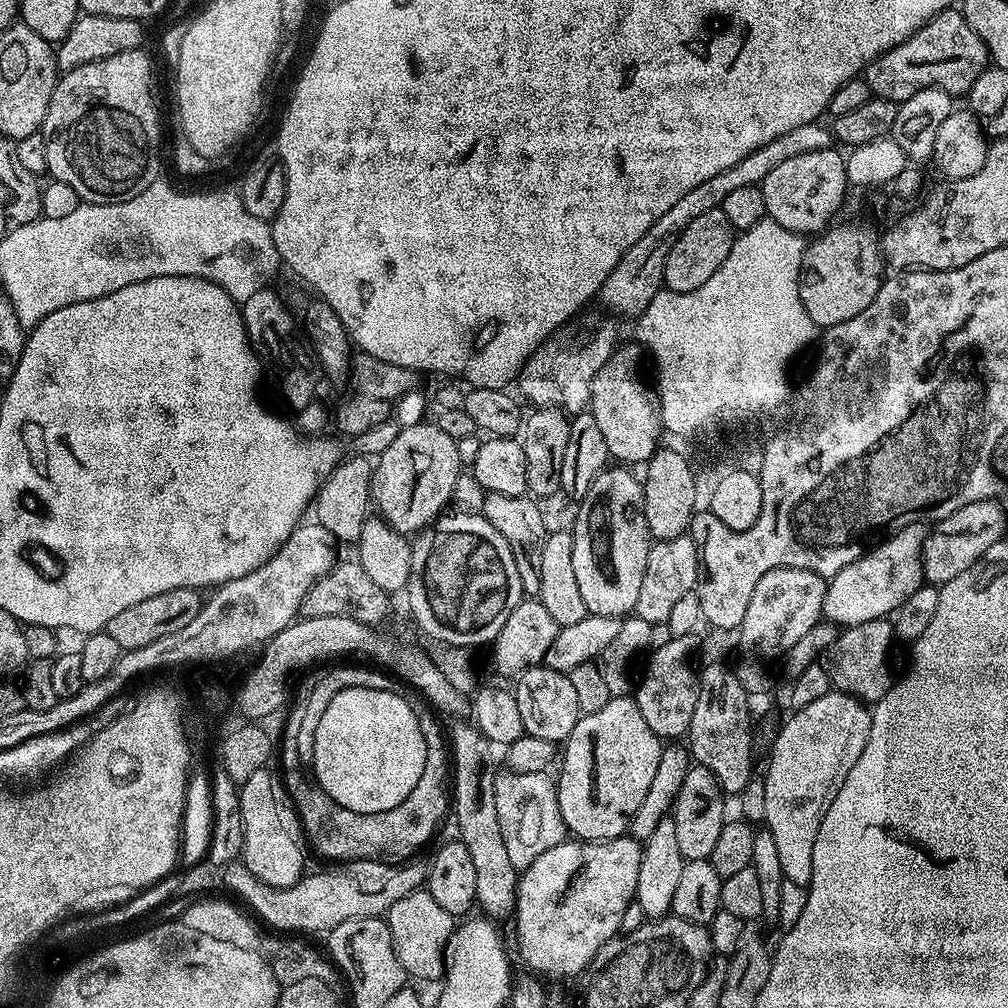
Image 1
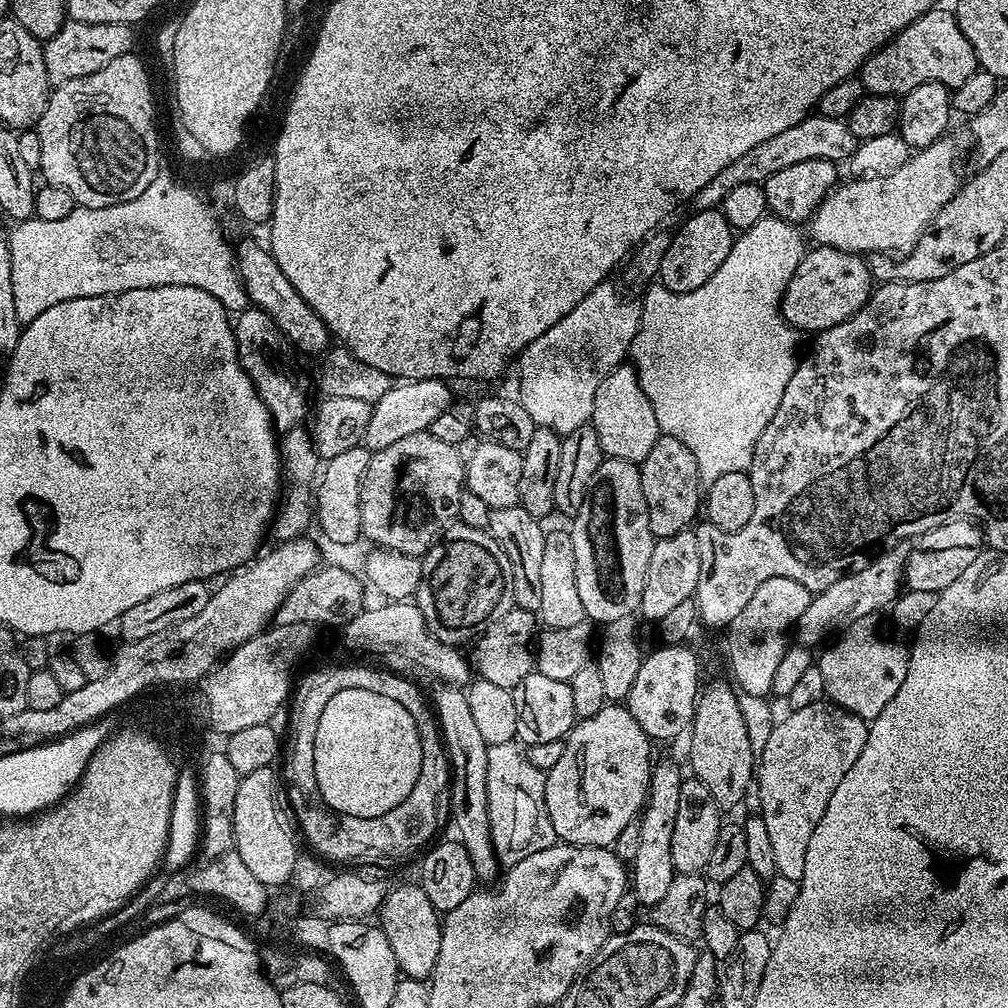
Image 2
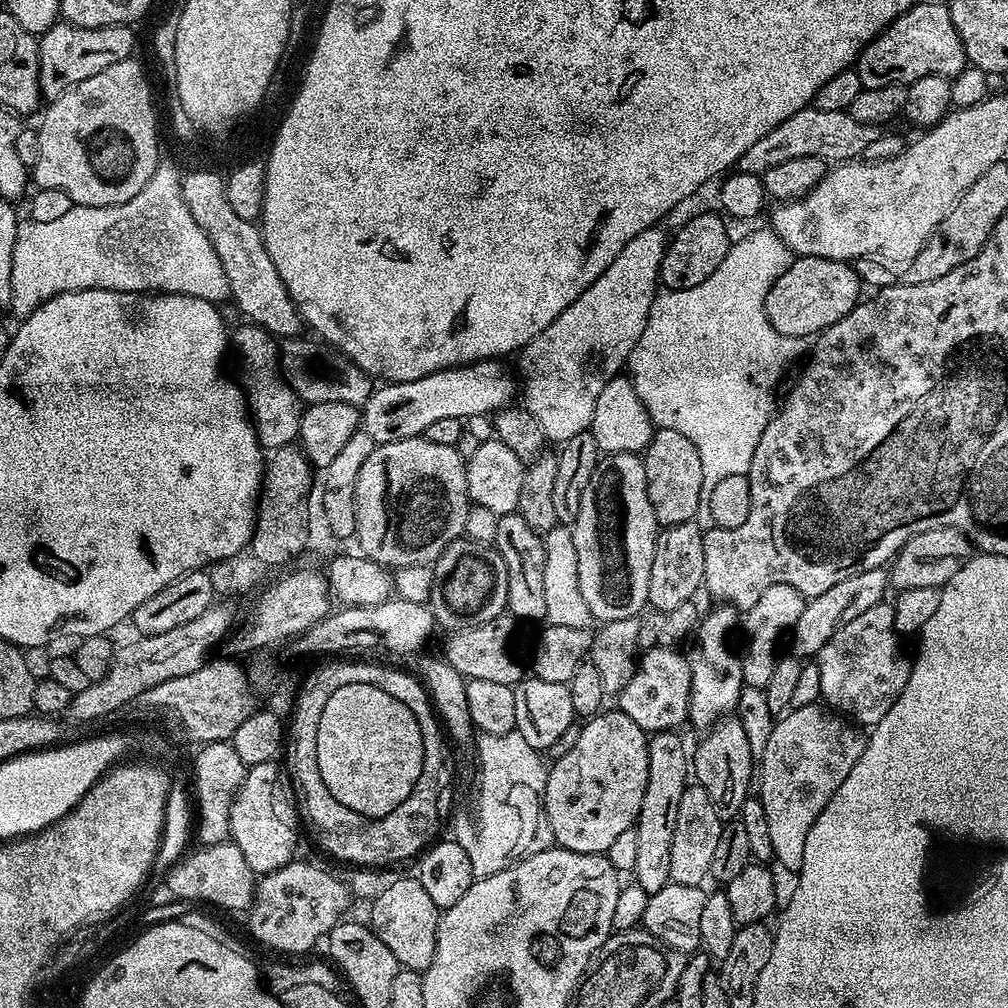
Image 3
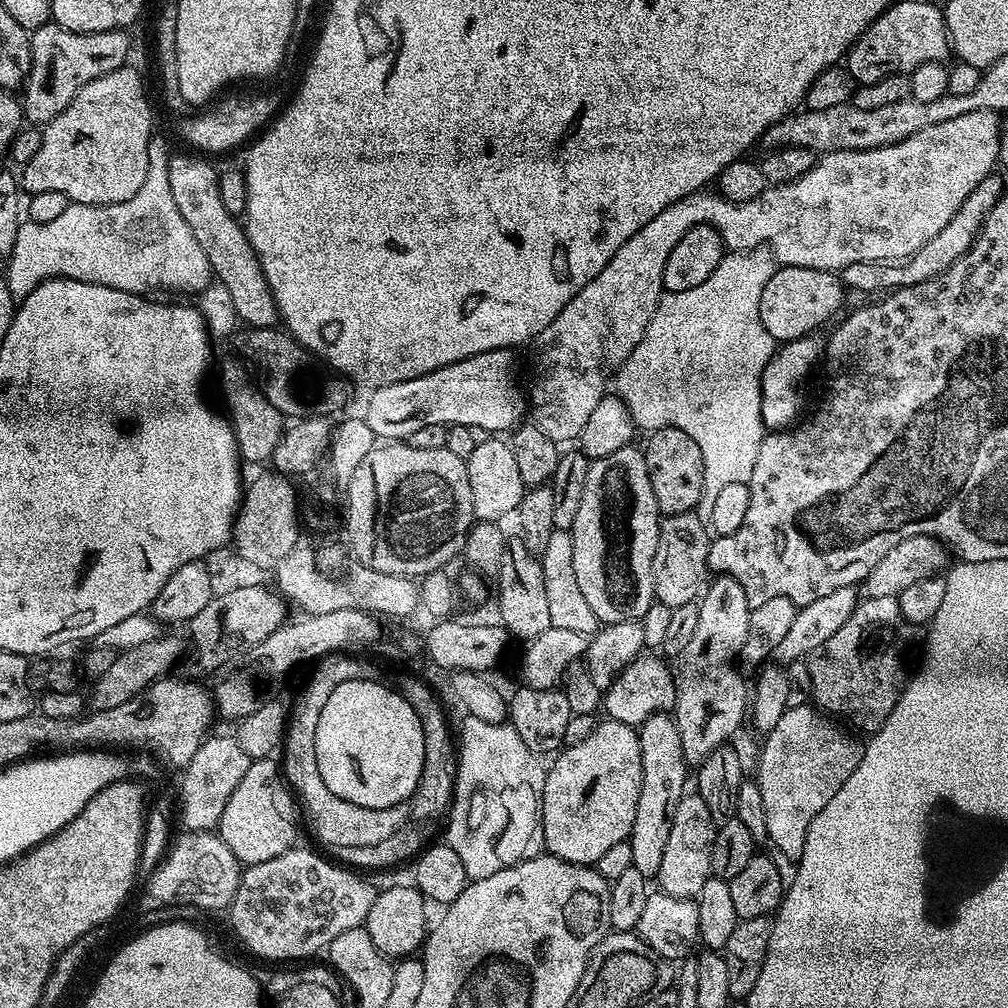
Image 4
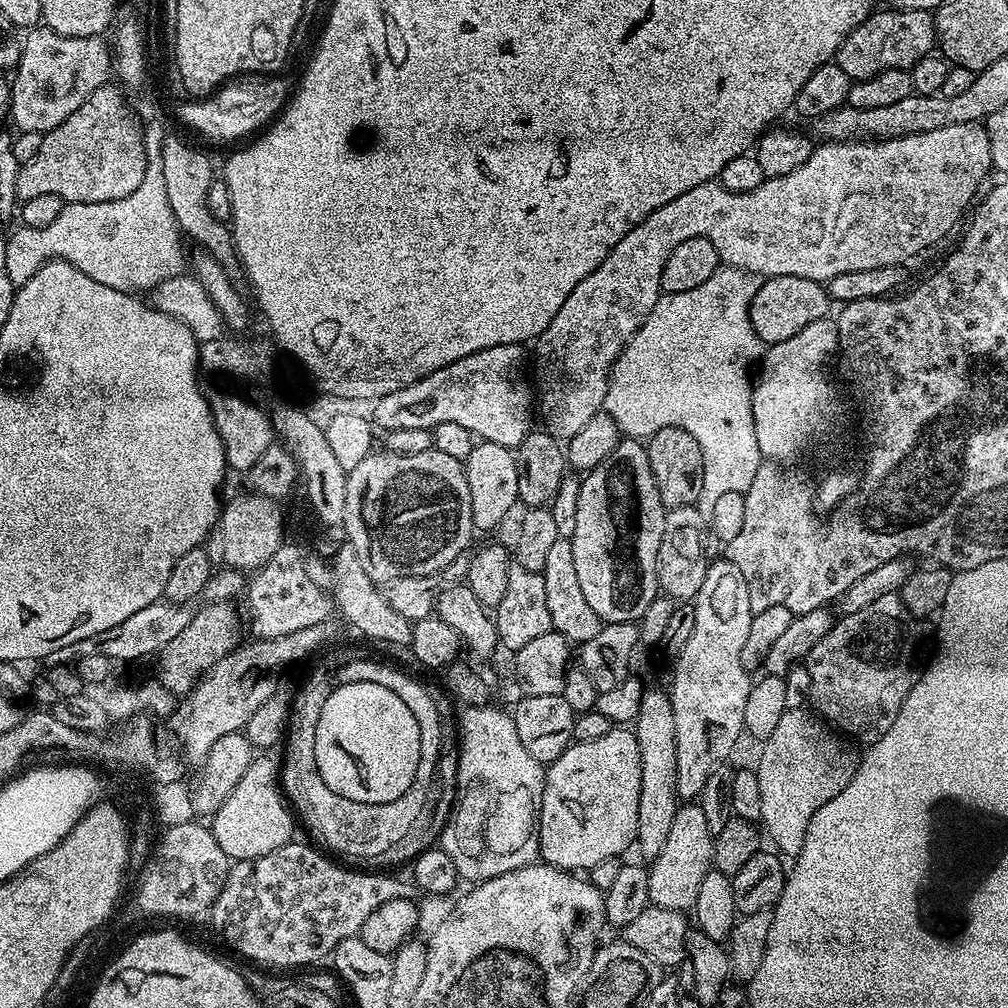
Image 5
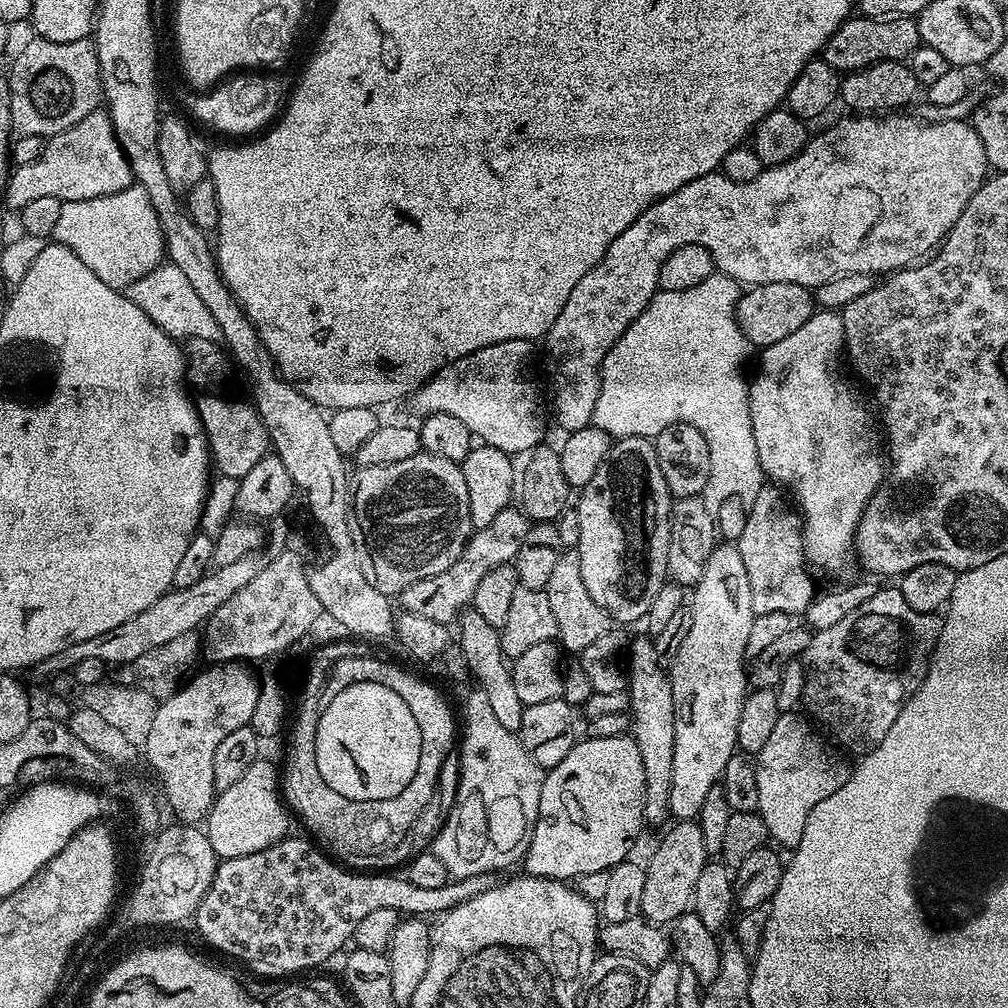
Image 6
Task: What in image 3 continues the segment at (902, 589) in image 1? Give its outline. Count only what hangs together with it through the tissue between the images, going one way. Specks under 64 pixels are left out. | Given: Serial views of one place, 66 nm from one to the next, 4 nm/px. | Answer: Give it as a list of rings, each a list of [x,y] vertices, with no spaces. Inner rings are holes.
[[[875,568],[854,574],[846,578],[846,582],[838,582],[838,586],[830,586],[826,594],[811,597],[802,610],[802,618],[798,618],[795,628],[791,629],[791,651],[800,658],[815,657],[817,652],[826,646],[826,642],[846,622],[854,622],[858,614],[870,610],[870,606],[881,603],[885,599],[884,591],[889,591],[889,573],[884,568]]]

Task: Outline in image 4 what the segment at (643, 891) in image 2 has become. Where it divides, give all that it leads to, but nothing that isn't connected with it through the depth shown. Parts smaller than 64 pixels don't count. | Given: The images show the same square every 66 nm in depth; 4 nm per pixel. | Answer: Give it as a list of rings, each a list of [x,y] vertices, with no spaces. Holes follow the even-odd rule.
[[[668,712],[654,714],[646,718],[644,724],[639,725],[638,731],[642,750],[642,791],[638,793],[638,810],[634,810],[634,826],[630,837],[632,866],[639,874],[647,878],[655,878],[658,868],[662,866],[662,854],[666,851],[666,842],[670,842],[670,826],[674,818],[674,810],[678,810],[678,802],[682,802],[690,784],[690,766],[686,762],[686,754],[682,754],[682,737],[678,734],[675,715]]]

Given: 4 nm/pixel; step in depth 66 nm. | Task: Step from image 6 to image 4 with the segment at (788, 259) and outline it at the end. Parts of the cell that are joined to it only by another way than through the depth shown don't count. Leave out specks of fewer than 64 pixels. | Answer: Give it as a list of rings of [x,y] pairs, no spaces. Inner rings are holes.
[[[974,110],[970,114],[960,115],[959,118],[950,118],[950,122],[938,122],[938,126],[926,126],[922,130],[918,130],[918,134],[910,134],[910,138],[890,146],[858,150],[857,152],[838,150],[837,152],[823,153],[817,159],[816,165],[806,174],[802,174],[796,180],[791,180],[789,184],[773,184],[765,188],[762,194],[758,194],[758,198],[754,198],[750,202],[735,204],[715,191],[701,190],[693,192],[691,196],[682,198],[670,206],[666,206],[666,210],[662,210],[662,214],[658,214],[658,218],[650,218],[650,222],[646,222],[646,226],[642,226],[642,230],[638,230],[638,234],[626,238],[626,242],[622,242],[622,246],[618,246],[618,254],[614,254],[614,258],[610,258],[610,262],[606,266],[602,266],[598,278],[586,282],[586,286],[582,286],[582,290],[578,290],[578,294],[574,294],[574,298],[570,298],[570,302],[566,302],[566,306],[562,306],[558,318],[554,318],[554,322],[550,322],[550,326],[546,326],[546,330],[542,330],[542,334],[538,334],[535,340],[531,341],[530,348],[536,351],[532,356],[532,372],[536,377],[532,380],[532,394],[530,390],[531,419],[540,427],[542,434],[546,434],[546,438],[551,440],[557,442],[575,441],[580,437],[587,420],[590,418],[590,413],[598,407],[598,402],[602,402],[602,398],[609,391],[610,381],[620,371],[620,367],[624,365],[626,358],[630,358],[634,346],[638,346],[638,342],[642,342],[642,338],[650,326],[650,318],[664,292],[664,267],[666,266],[666,258],[670,258],[670,250],[674,250],[674,246],[678,246],[682,234],[686,234],[686,230],[690,230],[695,224],[711,224],[723,238],[725,249],[734,252],[747,252],[749,248],[766,246],[775,258],[777,265],[780,266],[785,264],[806,266],[823,272],[839,273],[840,269],[850,266],[853,262],[859,264],[903,262],[911,258],[918,250],[922,250],[922,246],[930,243],[934,234],[940,233],[942,226],[946,226],[946,222],[950,222],[950,218],[954,218],[954,214],[958,214],[958,206],[962,206],[962,202],[966,202],[966,198],[970,198],[970,190],[974,190],[974,186],[978,186],[978,182],[982,182],[982,178],[993,175],[1000,159],[1001,123],[1001,117],[997,113],[990,110]]]

